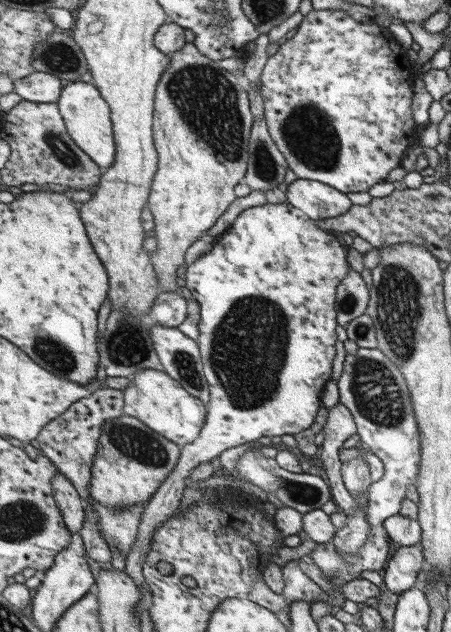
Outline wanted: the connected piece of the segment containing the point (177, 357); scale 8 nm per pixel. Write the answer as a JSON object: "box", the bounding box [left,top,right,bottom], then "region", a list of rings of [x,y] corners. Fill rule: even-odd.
{"box":[152,324,212,403],"region":[[[154,324],[152,337],[158,353],[160,354],[166,370],[173,378],[179,379],[187,390],[197,398],[202,398],[206,403],[211,402],[212,386],[206,373],[201,344],[198,340],[185,334],[180,327],[168,327]]]}

